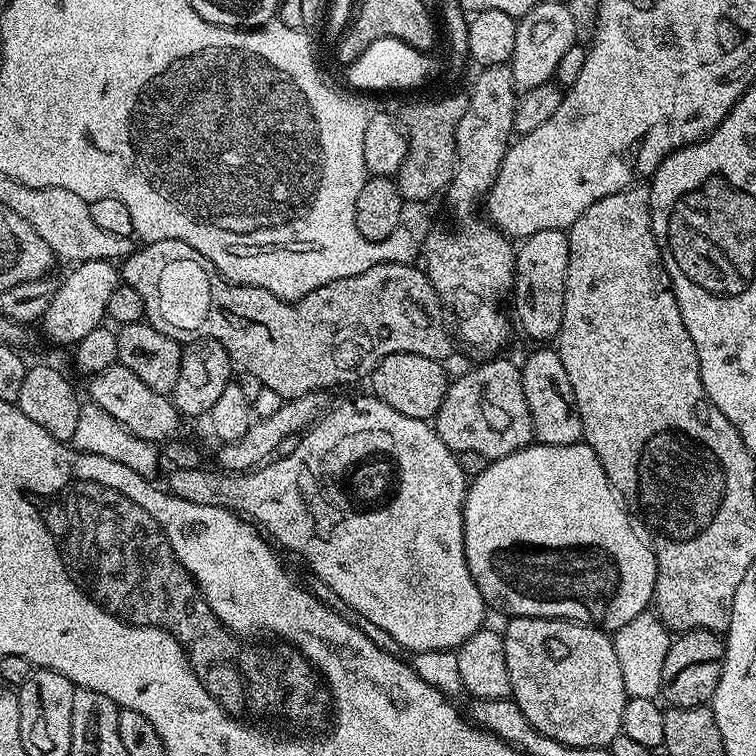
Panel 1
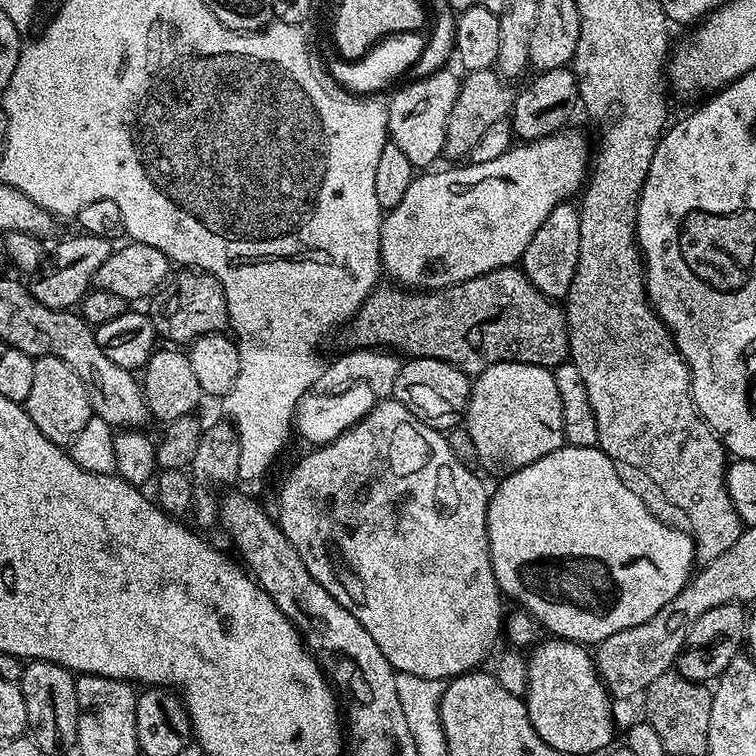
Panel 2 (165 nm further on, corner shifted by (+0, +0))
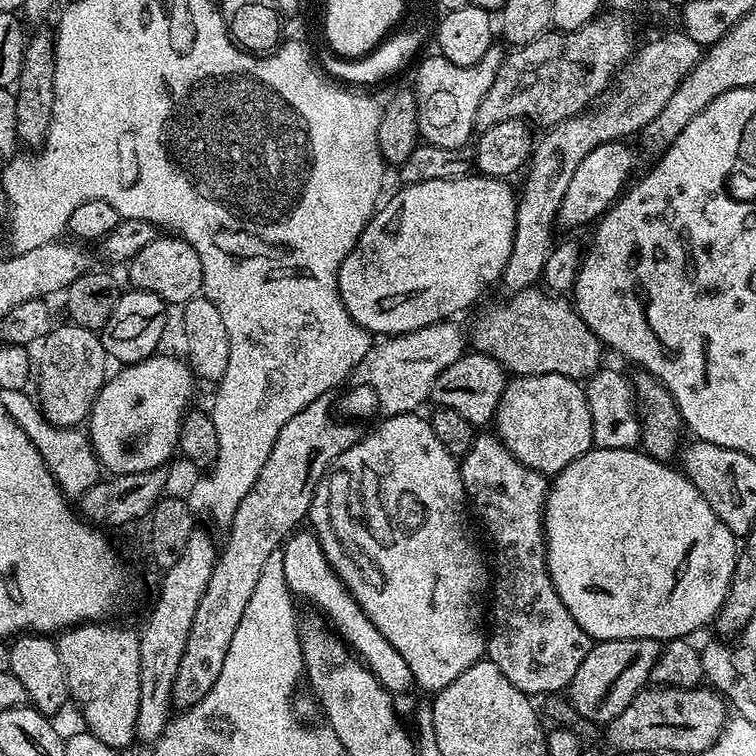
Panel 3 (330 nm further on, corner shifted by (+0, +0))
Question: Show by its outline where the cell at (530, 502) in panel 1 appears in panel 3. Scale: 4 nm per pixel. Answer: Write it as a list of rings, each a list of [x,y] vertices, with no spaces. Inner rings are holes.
[[[593,447],[582,458],[570,462],[555,476],[551,477],[548,497],[544,500],[544,558],[548,561],[548,573],[562,598],[562,606],[570,610],[574,622],[586,630],[593,641],[621,640],[622,638],[650,638],[667,642],[691,637],[691,632],[699,630],[703,624],[711,625],[730,588],[736,557],[738,555],[738,537],[732,533],[710,510],[710,502],[689,482],[688,477],[675,467],[665,466],[661,461],[636,448],[598,448]]]

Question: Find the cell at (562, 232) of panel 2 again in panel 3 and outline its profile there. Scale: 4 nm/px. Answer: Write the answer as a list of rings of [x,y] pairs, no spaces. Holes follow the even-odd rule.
[[[624,142],[603,144],[590,150],[590,154],[586,154],[586,158],[578,162],[578,170],[574,170],[574,178],[570,178],[570,186],[566,186],[566,194],[560,203],[560,224],[564,223],[568,228],[580,228],[588,223],[591,225],[599,221],[620,199],[629,183],[628,175],[632,172],[632,152],[626,145]]]

